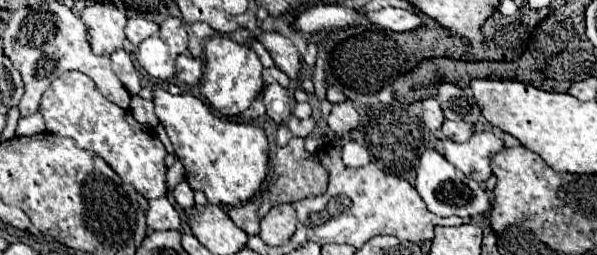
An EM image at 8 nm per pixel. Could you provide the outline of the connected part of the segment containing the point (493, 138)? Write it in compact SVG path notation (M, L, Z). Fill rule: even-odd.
M494 130L474 132L474 136L462 144L454 140L442 140L442 144L446 160L476 182L486 182L492 176L490 160L504 148L502 134Z

